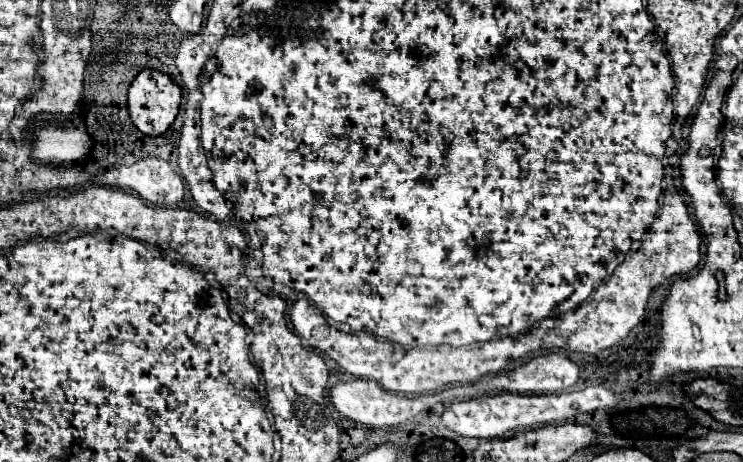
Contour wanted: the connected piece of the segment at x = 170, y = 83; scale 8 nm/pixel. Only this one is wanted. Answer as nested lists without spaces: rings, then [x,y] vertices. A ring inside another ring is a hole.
[[[144,68],[132,82],[130,92],[128,92],[128,110],[132,122],[138,126],[140,132],[148,136],[160,136],[164,134],[170,124],[174,122],[178,108],[182,100],[182,88],[174,82],[174,78],[166,72],[154,70],[154,68]]]

